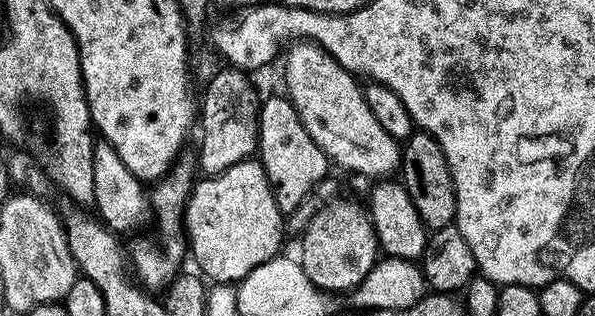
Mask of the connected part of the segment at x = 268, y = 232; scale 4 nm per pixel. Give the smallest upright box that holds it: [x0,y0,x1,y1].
[183,160,283,284]

